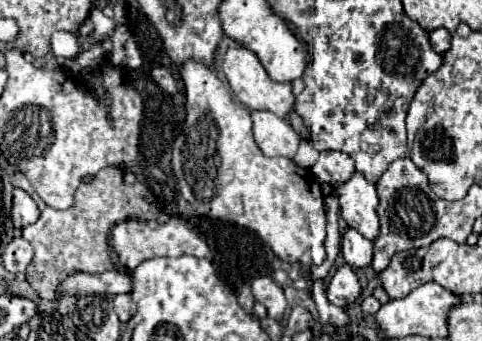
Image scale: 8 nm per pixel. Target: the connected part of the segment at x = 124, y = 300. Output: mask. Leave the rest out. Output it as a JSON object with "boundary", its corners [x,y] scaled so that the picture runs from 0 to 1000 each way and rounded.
{"boundary":[[[243,865],[243,871],[234,877],[234,906],[239,906],[239,918],[247,924],[247,935],[251,935],[255,947],[263,947],[263,941],[280,924],[280,912],[284,912],[272,865]]]}

